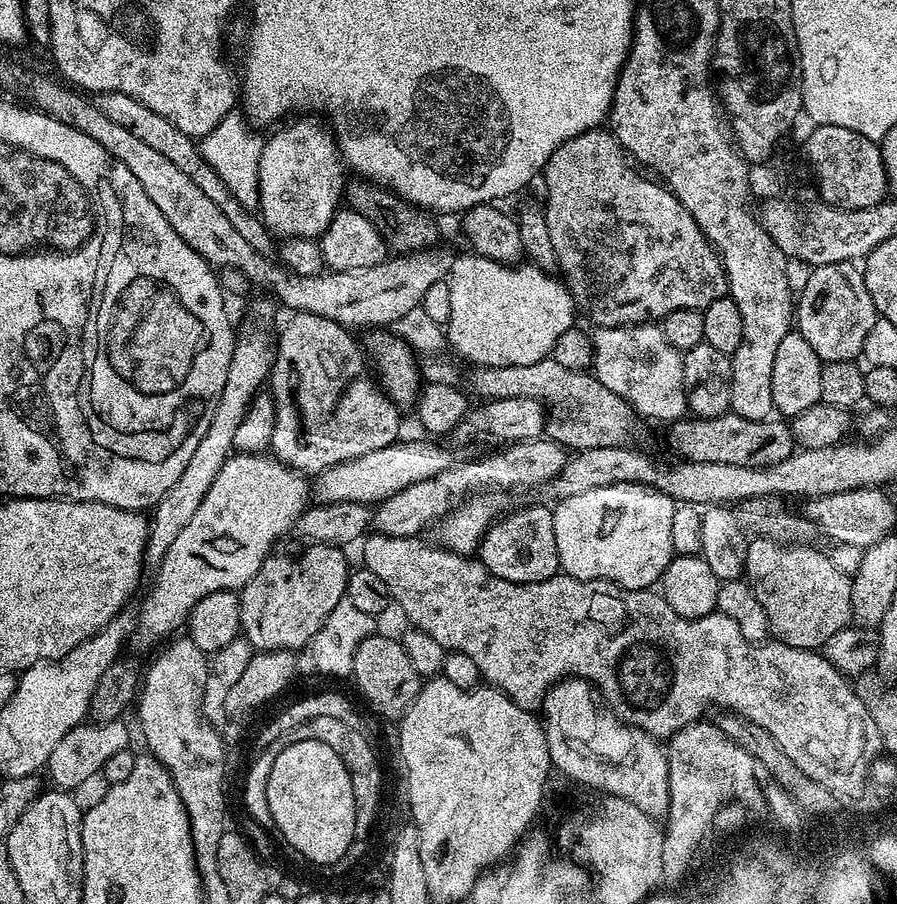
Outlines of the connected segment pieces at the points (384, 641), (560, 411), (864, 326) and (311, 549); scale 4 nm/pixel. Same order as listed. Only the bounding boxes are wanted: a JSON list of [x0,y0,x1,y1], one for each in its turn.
[[351,634,422,722],[468,358,645,453],[794,263,878,362],[239,544,350,652]]

